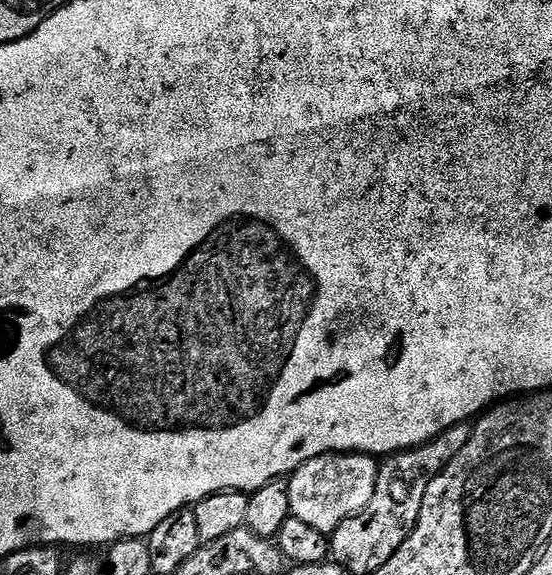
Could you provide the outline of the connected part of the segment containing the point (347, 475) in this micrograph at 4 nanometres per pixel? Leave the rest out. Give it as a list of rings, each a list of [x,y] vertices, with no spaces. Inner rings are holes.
[[[356,453],[320,455],[307,461],[287,479],[290,516],[319,529],[319,533],[332,535],[340,523],[359,513],[367,501],[371,501],[377,484],[378,466],[374,456]]]

